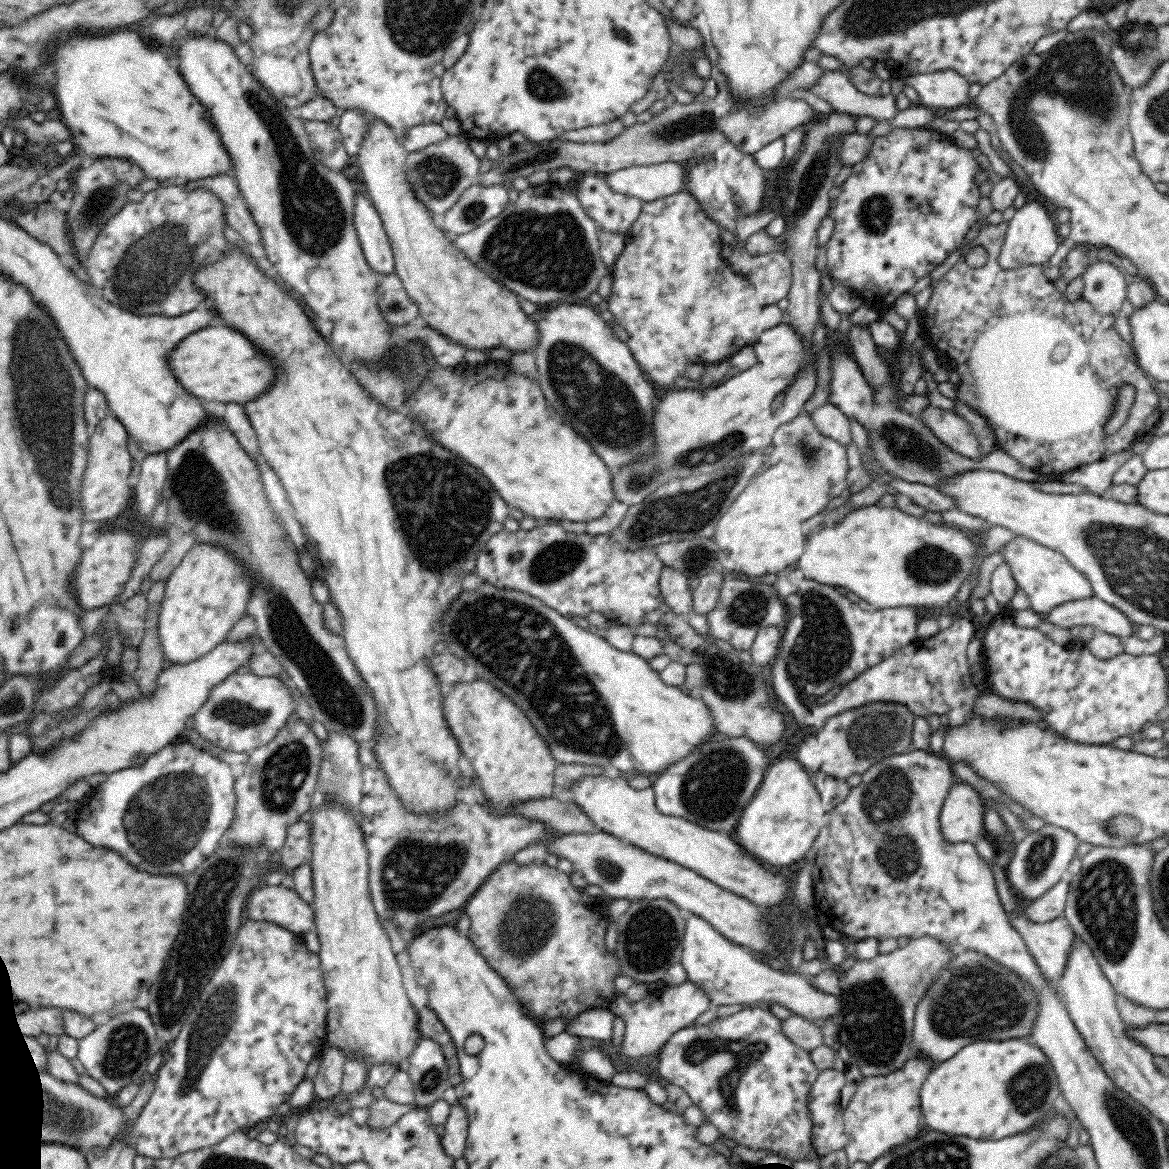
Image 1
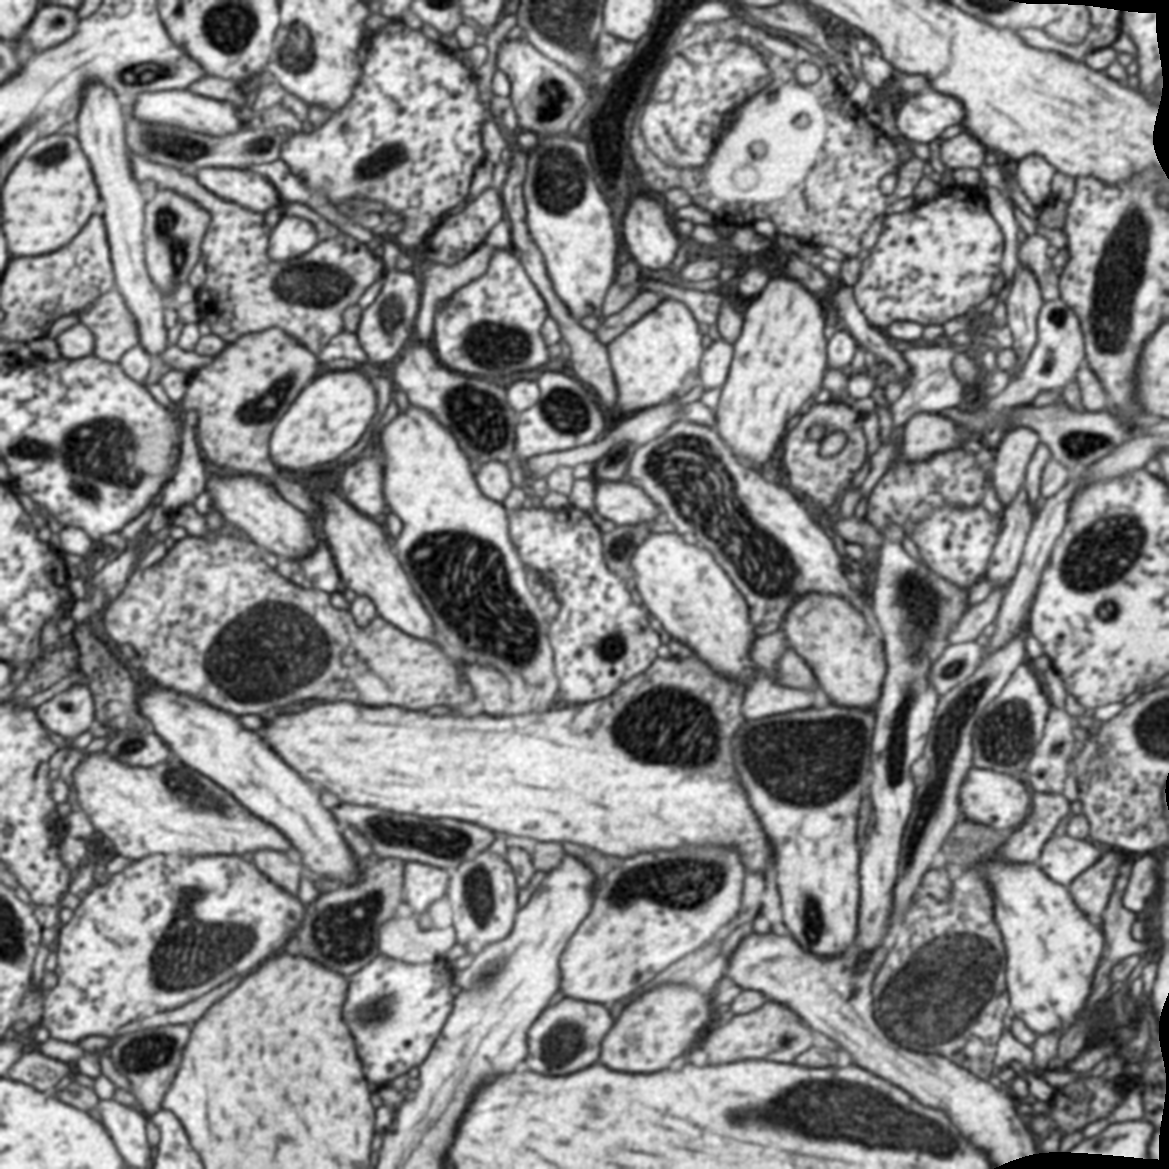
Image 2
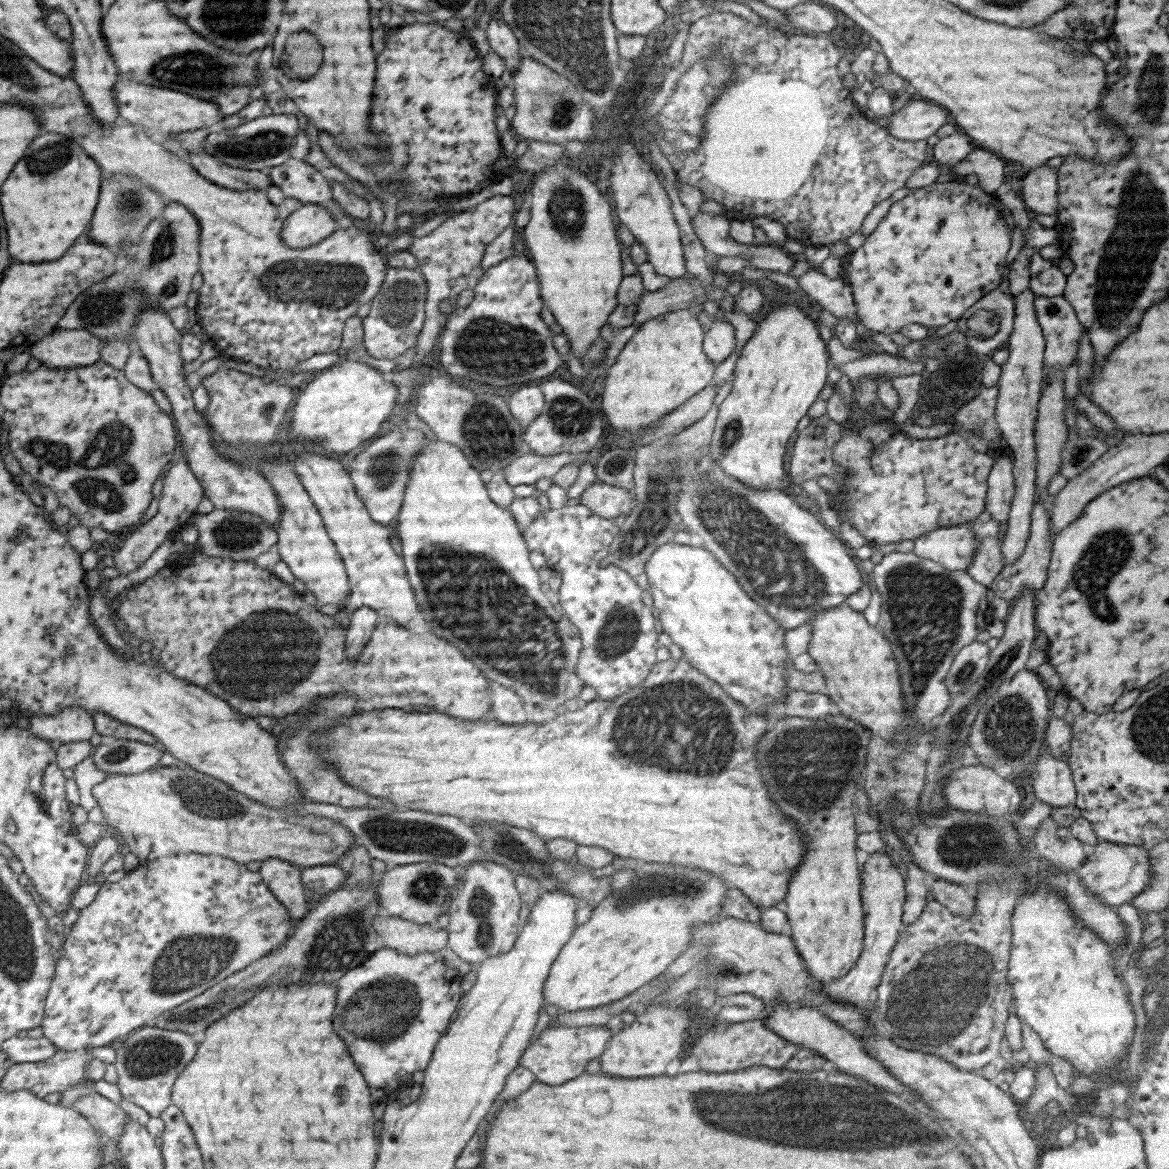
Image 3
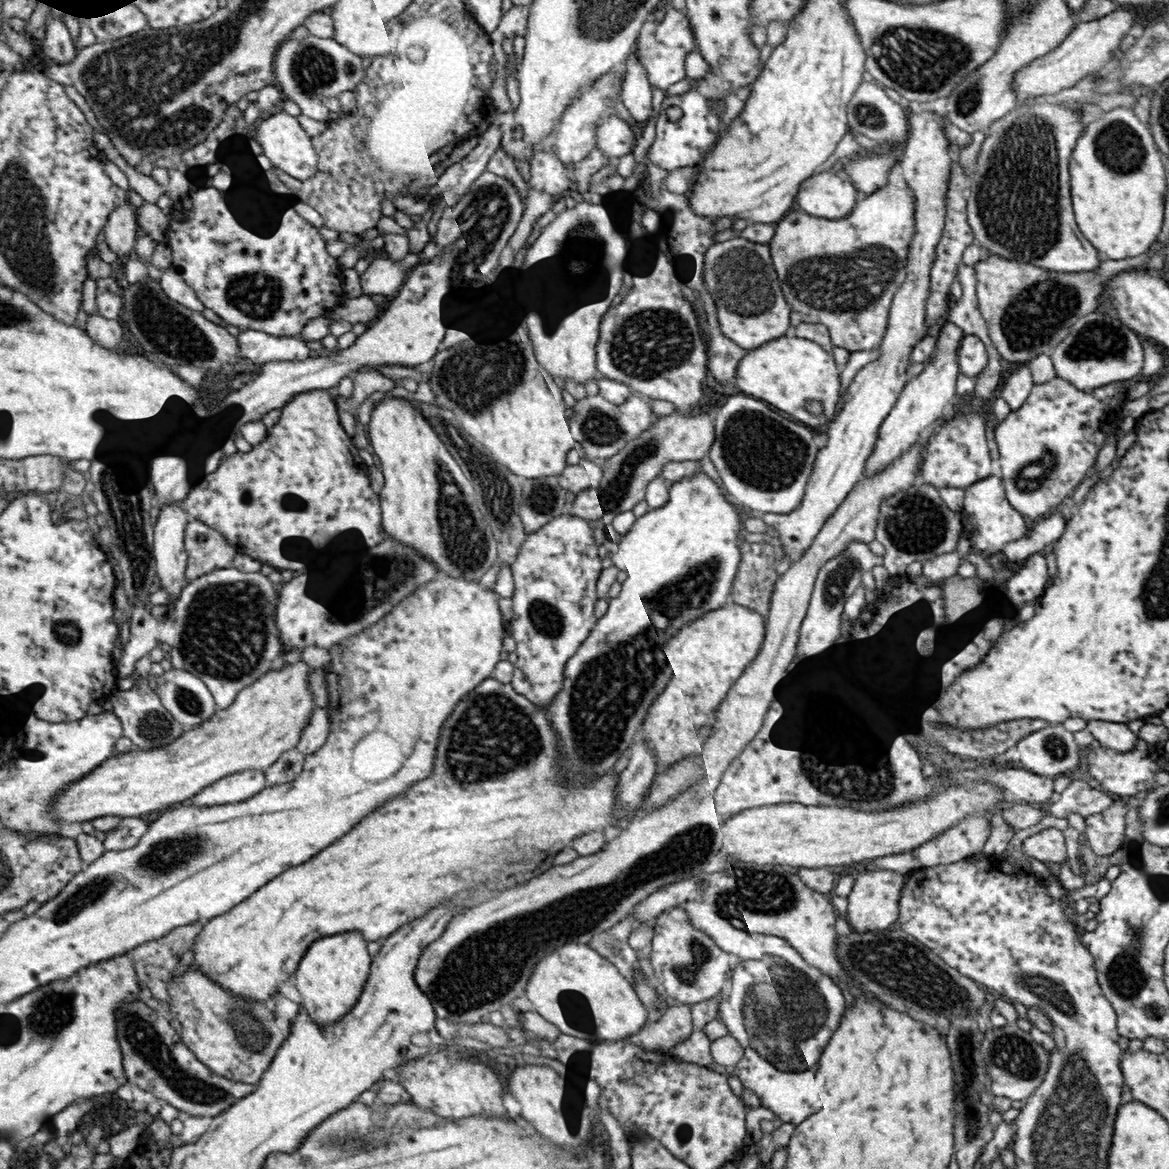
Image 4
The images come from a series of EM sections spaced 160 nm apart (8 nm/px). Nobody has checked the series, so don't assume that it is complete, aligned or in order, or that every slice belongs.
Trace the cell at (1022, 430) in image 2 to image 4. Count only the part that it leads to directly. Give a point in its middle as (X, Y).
(171, 550)

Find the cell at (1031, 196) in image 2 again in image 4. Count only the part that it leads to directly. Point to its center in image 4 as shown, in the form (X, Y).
(124, 231)

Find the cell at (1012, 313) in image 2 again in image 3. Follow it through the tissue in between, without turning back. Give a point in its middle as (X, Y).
(1018, 380)

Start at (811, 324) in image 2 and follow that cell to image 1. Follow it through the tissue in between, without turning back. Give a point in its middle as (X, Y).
(695, 432)

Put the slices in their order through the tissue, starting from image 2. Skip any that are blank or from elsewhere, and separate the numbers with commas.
2, 3, 1, 4

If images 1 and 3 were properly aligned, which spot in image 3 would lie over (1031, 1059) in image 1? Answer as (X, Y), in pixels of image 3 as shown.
(76, 156)

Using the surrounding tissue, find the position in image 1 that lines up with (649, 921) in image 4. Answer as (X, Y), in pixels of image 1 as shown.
(266, 672)

